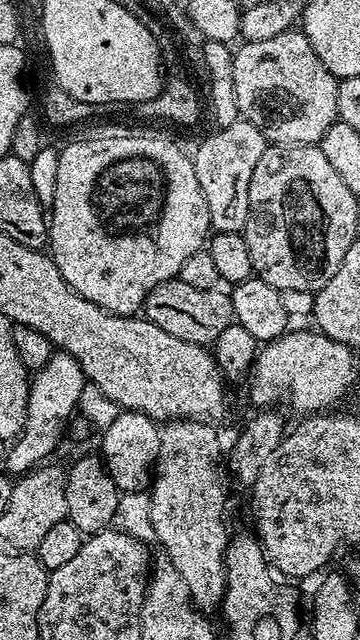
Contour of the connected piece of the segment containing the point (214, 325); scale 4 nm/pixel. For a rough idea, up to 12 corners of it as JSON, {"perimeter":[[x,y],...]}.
{"perimeter":[[180,278],[150,289],[143,318],[178,341],[215,344],[231,294]]}

